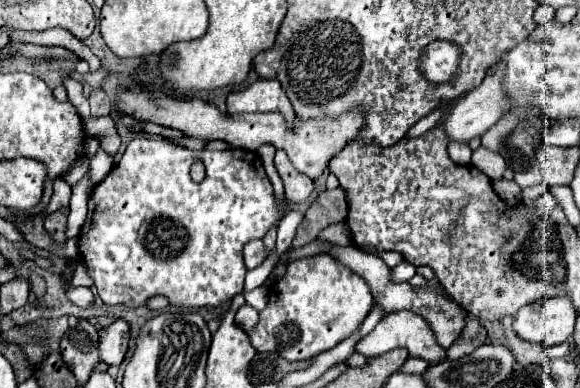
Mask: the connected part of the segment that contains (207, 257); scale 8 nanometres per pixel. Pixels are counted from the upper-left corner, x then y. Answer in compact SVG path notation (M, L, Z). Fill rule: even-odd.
M136 138L128 144L124 156L120 158L120 164L112 168L112 172L106 176L106 206L102 206L100 200L88 200L88 218L86 218L86 226L82 226L80 236L78 236L78 250L80 250L80 258L90 274L90 278L96 284L98 296L102 298L104 304L116 306L116 304L124 304L128 308L138 308L144 306L152 296L166 296L170 298L170 302L174 306L186 306L186 308L202 308L202 306L220 306L224 302L230 302L236 294L242 292L244 288L245 276L247 268L245 266L242 248L248 240L266 236L266 232L276 224L276 220L282 220L288 212L290 212L290 202L282 200L282 208L274 196L274 188L264 172L262 160L256 152L250 150L202 150L202 152L192 152L180 146L174 146L166 140L150 140L150 138ZM194 160L202 160L204 168L206 168L206 178L202 182L194 182L190 178L190 166L194 164Z

